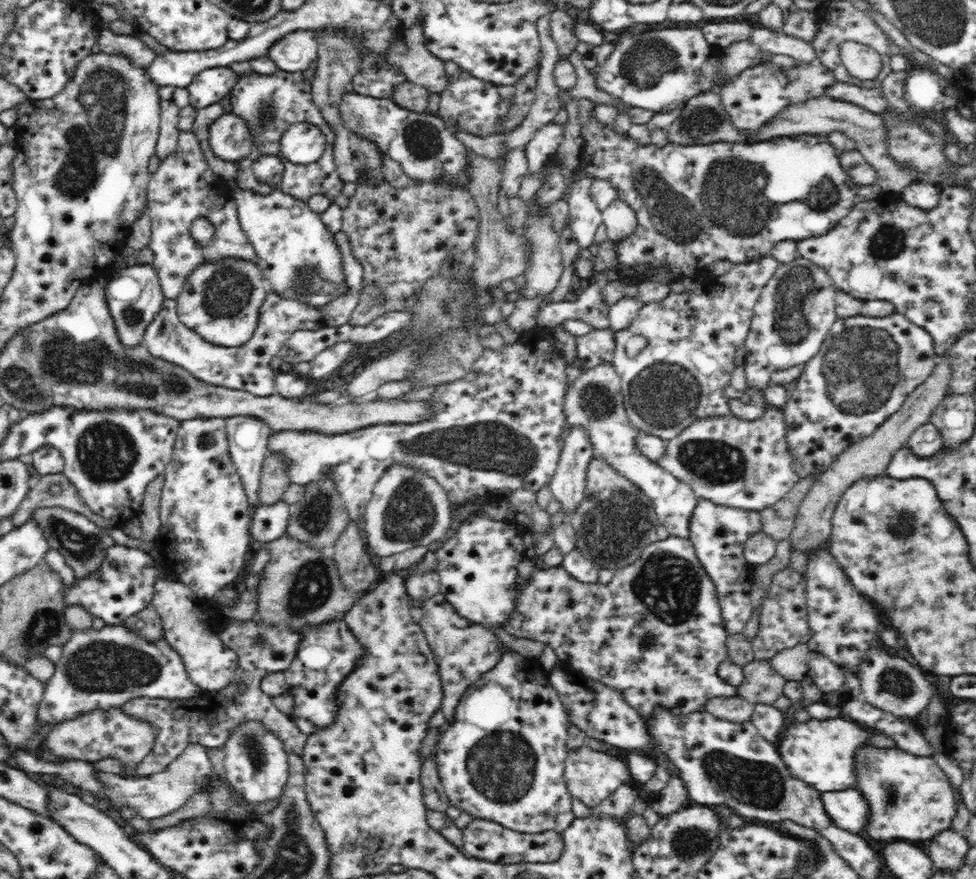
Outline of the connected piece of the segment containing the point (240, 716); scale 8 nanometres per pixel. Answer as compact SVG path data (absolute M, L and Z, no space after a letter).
M260 621L236 622L228 628L221 630L221 636L228 643L228 648L237 648L242 655L235 675L230 684L219 691L204 692L202 696L192 696L184 701L162 699L162 697L134 697L121 705L125 714L133 718L147 720L157 727L153 748L137 764L134 770L135 777L148 777L149 775L165 771L169 764L178 758L188 744L198 743L207 748L223 749L236 724L248 720L264 724L264 729L270 731L282 741L284 751L288 756L298 755L303 758L303 748L308 735L304 734L295 721L287 713L280 711L272 703L272 697L262 692L260 680L271 672L282 672L294 660L300 641L304 639L297 632L284 628L265 628Z

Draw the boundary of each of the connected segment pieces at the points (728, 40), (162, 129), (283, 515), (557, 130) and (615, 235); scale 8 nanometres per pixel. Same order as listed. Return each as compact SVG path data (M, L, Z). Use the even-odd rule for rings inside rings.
M707 20L700 25L704 39L713 48L724 49L737 41L751 37L753 27L749 21Z
M162 98L161 104L161 121L159 124L158 140L156 146L156 156L159 159L168 157L177 148L179 140L179 114L180 109L174 101L168 101Z
M283 500L276 506L257 506L252 516L252 540L256 545L265 546L283 537L287 533L289 519L289 505Z
M552 122L541 126L532 141L523 147L529 164L525 176L531 177L540 172L545 162L557 154L558 147L564 140L564 124Z
M617 198L603 210L602 224L606 226L607 236L611 241L621 241L636 230L636 213Z

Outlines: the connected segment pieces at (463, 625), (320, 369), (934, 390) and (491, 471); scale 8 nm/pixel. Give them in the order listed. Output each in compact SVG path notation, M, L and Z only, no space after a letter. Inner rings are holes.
M449 602L431 603L422 617L418 624L434 651L444 689L441 711L446 722L452 722L460 699L470 690L472 683L496 666L504 644L490 630L460 616Z
M354 341L337 342L317 354L310 362L311 374L309 378L335 380L336 371L344 364L344 360L352 352L352 348L357 345L359 344Z
M947 356L938 357L938 363L934 367L932 374L922 383L916 387L914 392L908 395L908 398L903 402L898 412L892 413L870 436L860 439L860 442L849 446L840 456L835 458L835 461L829 466L827 471L824 471L816 480L815 484L810 488L808 494L799 508L798 517L796 518L796 528L792 530L789 538L794 544L794 551L808 554L809 551L818 551L823 548L823 544L827 542L826 538L832 533L832 518L830 514L834 514L841 496L844 496L846 489L852 488L856 484L856 480L873 479L876 476L888 477L887 468L889 462L892 460L893 454L909 440L909 436L923 424L931 422L930 417L934 409L944 399L944 390L952 378L951 365L947 362Z
M537 325L536 328L523 331L520 334L519 340L514 343L504 344L502 348L496 348L496 350L494 350L494 348L485 349L482 356L474 361L472 368L467 372L464 378L435 387L435 391L427 401L430 412L424 416L424 420L420 420L420 422L416 422L416 424L404 424L403 422L377 424L376 426L366 427L336 436L323 435L322 433L316 433L316 431L275 431L269 436L268 450L270 453L277 452L281 454L281 456L285 456L282 460L288 461L289 479L294 485L298 484L304 488L305 486L316 484L316 481L320 481L326 477L334 479L337 492L339 492L339 496L344 500L349 521L355 524L358 524L358 522L364 518L365 507L372 499L376 481L383 475L386 469L392 467L392 464L403 464L404 467L416 468L418 471L434 477L434 479L439 482L440 487L448 494L448 499L452 503L452 506L464 505L471 500L484 499L487 497L495 501L504 501L509 496L504 490L510 490L510 494L516 492L518 489L537 494L539 490L542 490L543 487L551 483L553 474L557 469L562 447L565 443L566 432L563 430L565 420L564 413L562 413L562 404L564 392L566 392L566 380L568 380L566 377L566 365L567 362L564 360L562 352L554 344L553 331L547 327L540 327Z

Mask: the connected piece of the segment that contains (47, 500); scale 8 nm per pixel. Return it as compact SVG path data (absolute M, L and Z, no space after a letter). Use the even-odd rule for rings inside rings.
M62 473L42 475L38 484L29 489L25 501L20 504L16 514L12 516L13 529L24 526L31 518L36 507L62 507L86 516L91 522L104 529L116 528L100 516L93 514L80 499L77 489Z

